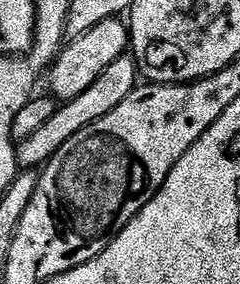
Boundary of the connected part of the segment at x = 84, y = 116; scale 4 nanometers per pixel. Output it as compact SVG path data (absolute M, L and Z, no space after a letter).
M124 55L116 59L116 63L111 63L96 79L96 83L92 83L92 87L84 91L84 95L76 95L76 99L65 102L52 115L52 119L44 123L44 127L40 127L33 135L28 135L28 139L24 139L17 146L19 166L26 171L34 171L45 166L46 162L52 159L52 155L56 155L60 147L64 147L64 143L68 143L68 139L76 135L76 131L84 131L84 127L96 123L96 119L104 119L108 111L116 111L116 107L120 107L120 103L124 103L124 99L132 95L139 81L140 74L133 56Z

